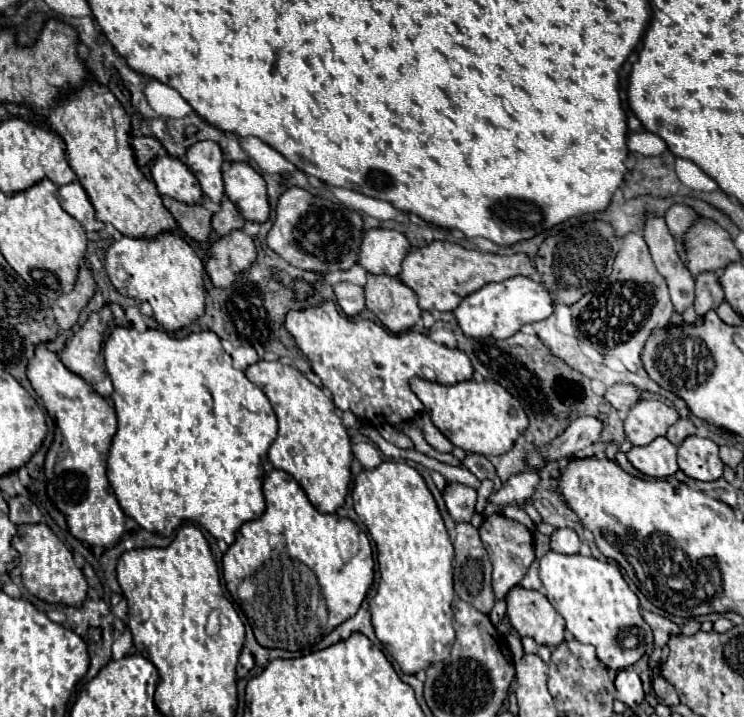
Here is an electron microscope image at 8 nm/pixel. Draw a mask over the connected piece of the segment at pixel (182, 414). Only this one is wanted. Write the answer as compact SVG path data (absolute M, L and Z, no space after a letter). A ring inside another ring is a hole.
M115 328L105 342L103 356L105 356L105 368L107 368L113 388L115 388L115 394L111 398L113 398L115 412L117 412L117 434L113 436L113 442L109 448L107 478L109 478L111 490L115 492L123 512L129 518L133 518L141 528L145 528L147 532L153 532L157 536L171 536L175 528L179 528L185 522L191 522L191 524L197 524L203 530L207 530L213 538L225 540L231 546L235 540L235 532L241 528L241 524L245 524L249 520L257 520L265 512L265 498L263 498L263 490L261 490L263 476L265 476L263 464L265 464L269 446L277 438L277 418L275 418L275 412L273 412L267 396L263 394L263 390L257 388L253 382L249 382L241 370L233 368L231 356L223 350L221 340L215 332L197 332L183 340L177 340L163 330L137 332L135 328Z

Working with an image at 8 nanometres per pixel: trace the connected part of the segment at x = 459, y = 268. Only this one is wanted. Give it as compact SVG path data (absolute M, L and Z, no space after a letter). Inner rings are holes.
M435 240L423 248L413 248L407 252L405 260L401 262L401 272L397 274L397 280L401 280L417 294L421 310L447 312L457 308L457 304L465 296L469 296L469 292L475 292L489 282L501 282L513 276L533 276L535 272L537 270L533 262L525 254L497 256L479 250L467 250L453 242Z

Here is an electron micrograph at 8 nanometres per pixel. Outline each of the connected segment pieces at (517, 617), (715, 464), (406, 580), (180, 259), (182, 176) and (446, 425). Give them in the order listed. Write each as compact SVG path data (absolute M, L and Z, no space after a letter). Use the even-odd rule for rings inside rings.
M513 586L507 596L507 616L519 636L529 636L537 644L555 648L565 638L565 620L549 604L549 600L535 590Z
M687 436L677 452L679 468L695 480L717 480L723 476L719 446L709 438Z
M383 462L373 470L363 470L355 478L353 502L357 516L365 522L377 548L379 582L375 596L369 602L375 636L391 654L391 658L399 664L403 674L417 674L419 670L427 670L433 662L441 662L449 656L449 650L455 640L451 612L451 602L455 596L451 566L453 544L449 540L437 504L429 488L425 486L421 474L415 468L407 466L405 462Z
M169 232L151 240L123 236L107 248L105 270L119 294L135 298L139 302L149 302L153 308L153 318L167 332L189 326L205 312L205 266L197 252L181 236ZM163 284L175 284L175 302L171 298L173 294L165 294ZM173 320L175 328L171 328Z
M159 156L151 166L151 180L161 196L171 196L185 204L201 204L203 200L193 172L179 158Z
M413 378L409 380L411 390L425 404L431 414L431 422L441 434L445 434L453 446L463 448L471 454L505 454L513 448L519 434L527 430L527 414L503 386L497 382L461 382L455 386L443 386L437 382Z

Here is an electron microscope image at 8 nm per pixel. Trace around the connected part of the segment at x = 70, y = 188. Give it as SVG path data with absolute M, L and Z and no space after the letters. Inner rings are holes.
M71 182L59 188L59 204L61 208L71 214L85 230L103 230L105 224L95 218L95 208L89 200L89 194L79 182Z

